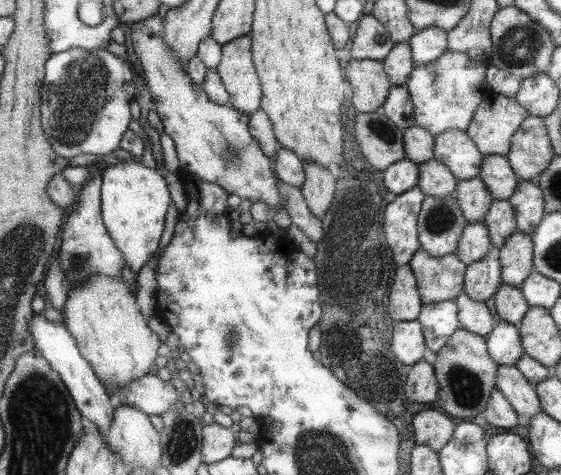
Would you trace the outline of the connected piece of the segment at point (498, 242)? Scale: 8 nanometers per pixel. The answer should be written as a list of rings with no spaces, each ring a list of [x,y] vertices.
[[[495,199],[483,222],[490,232],[493,247],[500,250],[506,244],[508,238],[517,231],[515,229],[515,212],[509,200]]]

